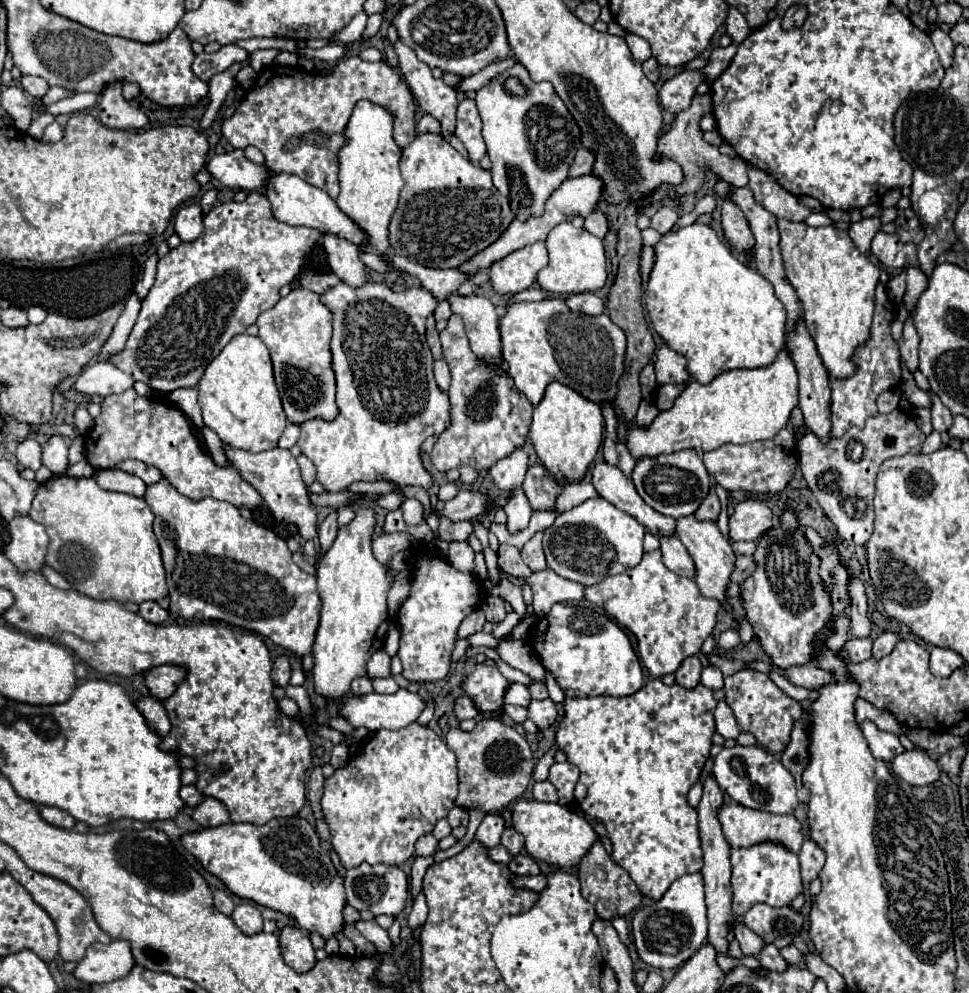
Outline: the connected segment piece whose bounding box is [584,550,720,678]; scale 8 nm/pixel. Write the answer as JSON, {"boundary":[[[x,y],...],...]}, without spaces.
{"boundary":[[[660,550],[646,552],[644,558],[640,560],[640,564],[636,564],[636,568],[630,568],[624,574],[608,576],[600,584],[586,586],[584,588],[584,598],[588,602],[604,608],[604,612],[608,616],[616,616],[616,620],[636,636],[640,660],[644,662],[644,666],[648,668],[648,672],[654,678],[662,678],[664,674],[676,672],[686,656],[694,656],[694,654],[700,652],[700,646],[702,646],[704,638],[708,638],[712,634],[714,626],[716,626],[716,614],[720,610],[720,604],[716,600],[704,598],[700,594],[694,580],[670,572],[662,562]]]}

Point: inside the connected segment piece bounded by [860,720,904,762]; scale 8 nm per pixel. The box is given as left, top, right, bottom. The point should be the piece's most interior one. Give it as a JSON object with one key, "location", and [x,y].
{"location":[884,746]}

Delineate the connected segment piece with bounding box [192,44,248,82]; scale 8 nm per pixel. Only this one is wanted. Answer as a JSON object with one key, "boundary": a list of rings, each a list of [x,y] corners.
{"boundary":[[[226,44],[222,46],[218,52],[212,52],[212,54],[198,54],[196,56],[196,62],[192,64],[192,72],[208,82],[214,74],[220,74],[224,70],[228,70],[232,64],[236,62],[244,62],[248,58],[248,52],[236,44]]]}

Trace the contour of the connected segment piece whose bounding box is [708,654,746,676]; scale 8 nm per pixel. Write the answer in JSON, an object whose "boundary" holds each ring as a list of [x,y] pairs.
{"boundary":[[[710,654],[710,656],[708,656],[708,660],[710,660],[710,664],[712,664],[712,666],[720,668],[724,676],[730,676],[730,674],[734,674],[734,672],[738,672],[738,670],[746,668],[746,664],[744,664],[744,662],[740,662],[740,660],[728,660],[728,658],[720,658],[720,656],[714,656],[714,654]]]}

